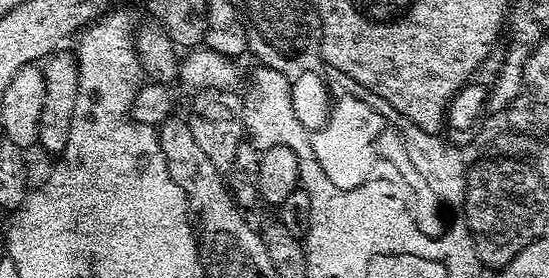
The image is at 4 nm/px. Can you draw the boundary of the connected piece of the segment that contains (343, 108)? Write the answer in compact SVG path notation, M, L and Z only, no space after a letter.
M344 93L331 104L328 121L319 130L311 134L310 142L316 153L321 170L336 187L352 190L363 185L368 174L378 163L376 158L376 143L386 124L378 111L356 99L349 93Z

